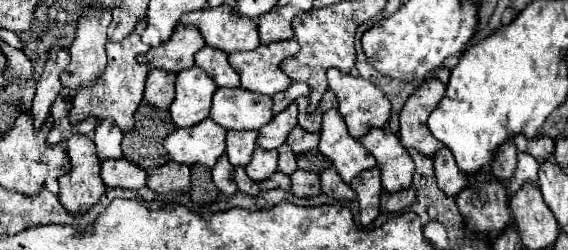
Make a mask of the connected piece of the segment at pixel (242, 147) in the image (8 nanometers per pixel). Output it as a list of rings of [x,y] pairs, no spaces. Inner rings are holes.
[[[230,130],[226,134],[226,156],[232,166],[246,166],[256,146],[256,130]]]

